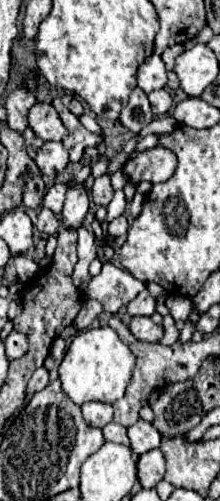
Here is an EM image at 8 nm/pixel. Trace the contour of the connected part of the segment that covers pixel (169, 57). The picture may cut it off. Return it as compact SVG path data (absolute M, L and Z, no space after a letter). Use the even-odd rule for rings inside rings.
M175 44L175 46L169 46L169 48L161 54L161 58L163 58L167 70L173 70L173 66L175 66L175 58L177 58L183 50L185 50L185 48L183 48L181 44Z

